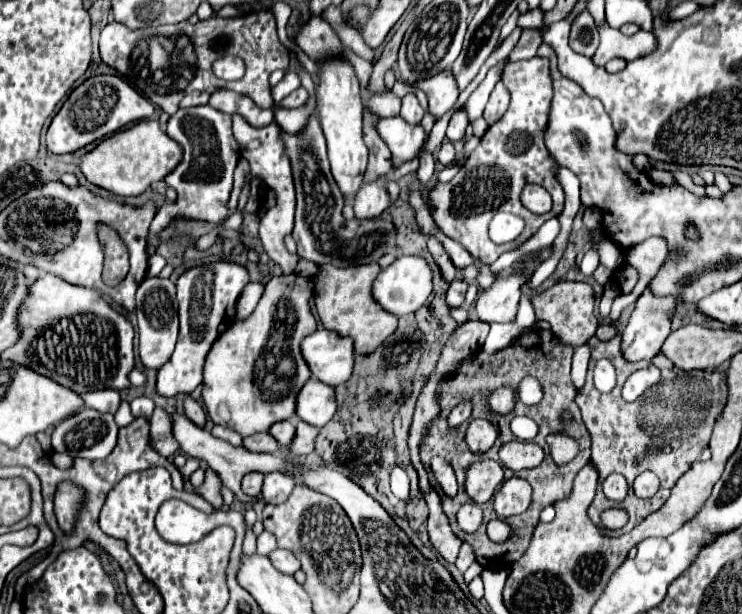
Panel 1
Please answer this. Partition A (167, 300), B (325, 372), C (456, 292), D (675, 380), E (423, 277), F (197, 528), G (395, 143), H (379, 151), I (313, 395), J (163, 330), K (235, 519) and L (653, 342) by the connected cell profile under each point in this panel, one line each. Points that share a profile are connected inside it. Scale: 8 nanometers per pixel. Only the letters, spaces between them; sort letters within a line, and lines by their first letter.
A J
B
C
D
E
F K
G
H
I
L

